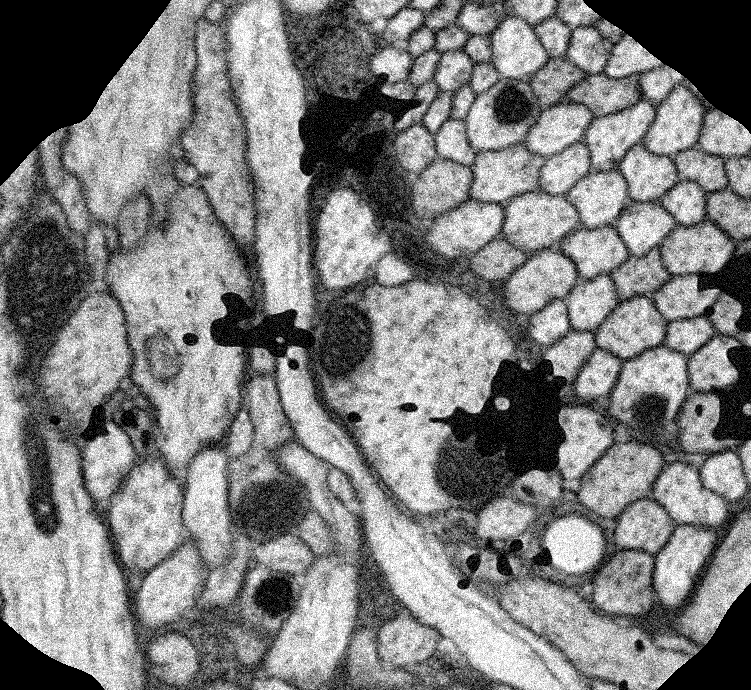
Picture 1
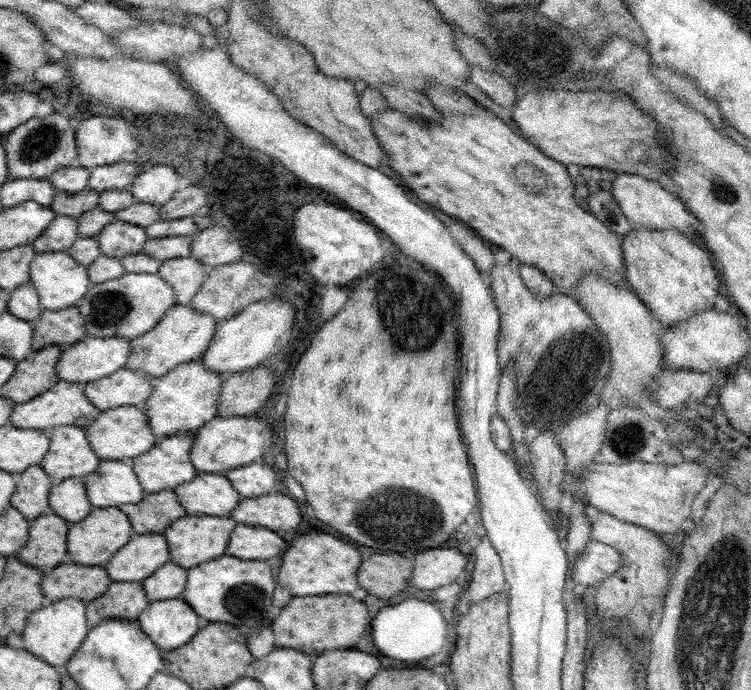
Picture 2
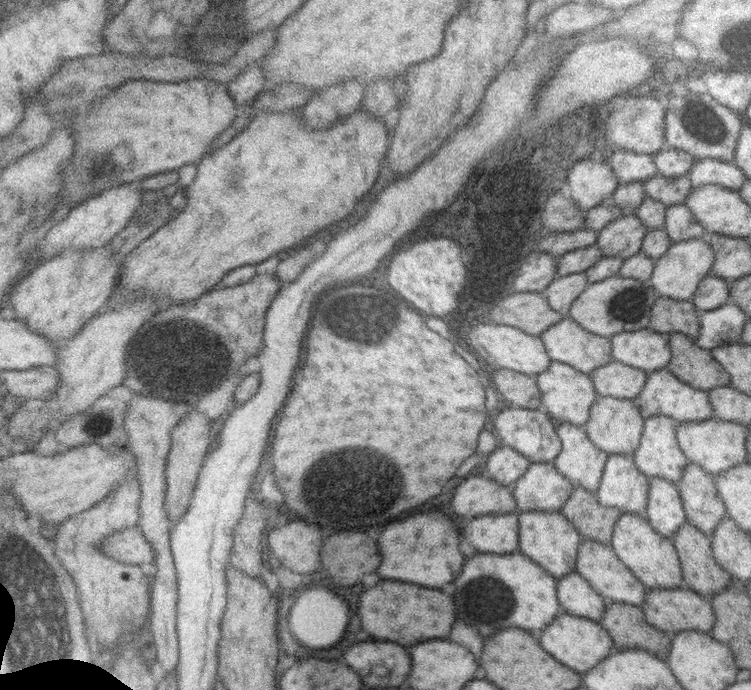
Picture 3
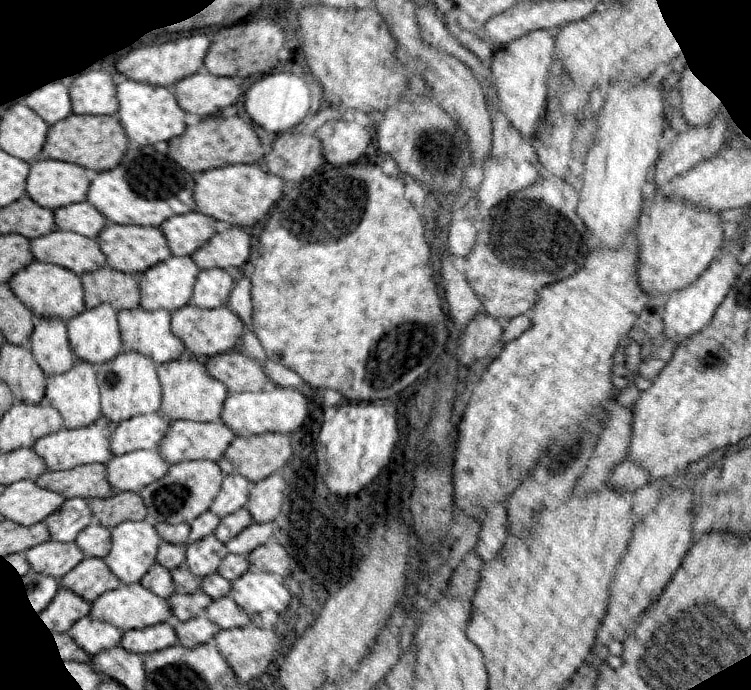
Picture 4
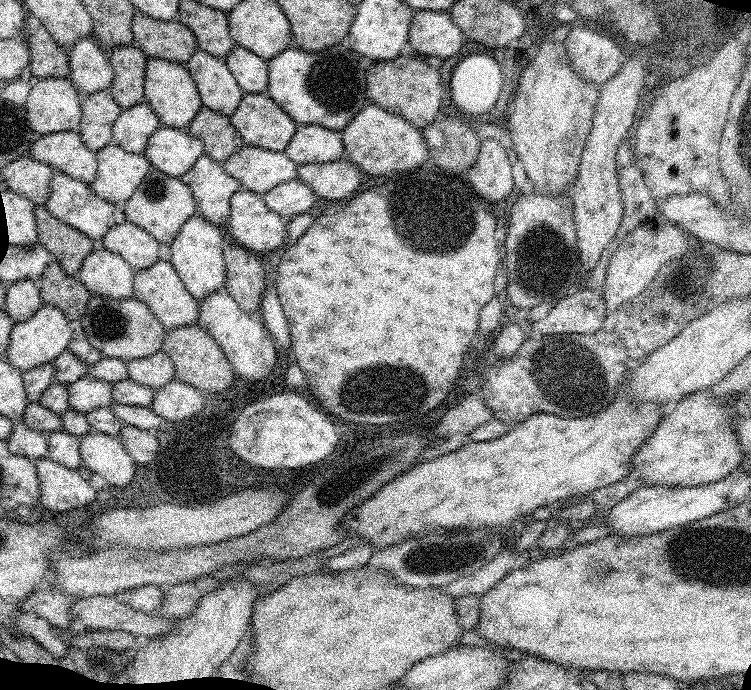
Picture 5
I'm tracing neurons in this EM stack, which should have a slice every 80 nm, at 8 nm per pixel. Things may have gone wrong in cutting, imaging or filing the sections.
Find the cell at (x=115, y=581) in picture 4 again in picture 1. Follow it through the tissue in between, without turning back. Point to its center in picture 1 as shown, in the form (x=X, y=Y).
(x=535, y=3)

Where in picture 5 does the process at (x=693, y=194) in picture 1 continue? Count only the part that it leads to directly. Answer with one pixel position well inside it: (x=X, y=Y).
(x=131, y=131)

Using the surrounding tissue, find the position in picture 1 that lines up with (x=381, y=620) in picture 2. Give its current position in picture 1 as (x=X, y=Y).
(x=579, y=518)

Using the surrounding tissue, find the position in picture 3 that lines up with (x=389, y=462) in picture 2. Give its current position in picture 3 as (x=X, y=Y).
(x=373, y=424)

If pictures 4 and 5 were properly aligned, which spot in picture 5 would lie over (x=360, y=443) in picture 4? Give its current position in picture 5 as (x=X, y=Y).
(x=290, y=438)

